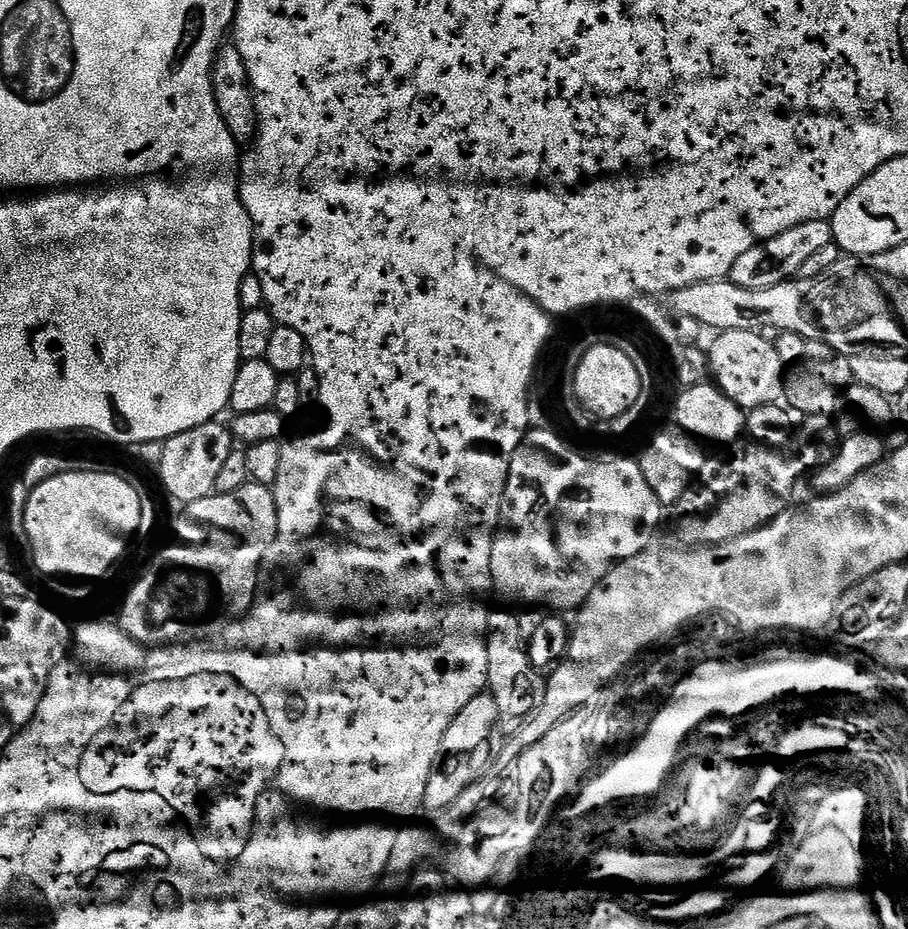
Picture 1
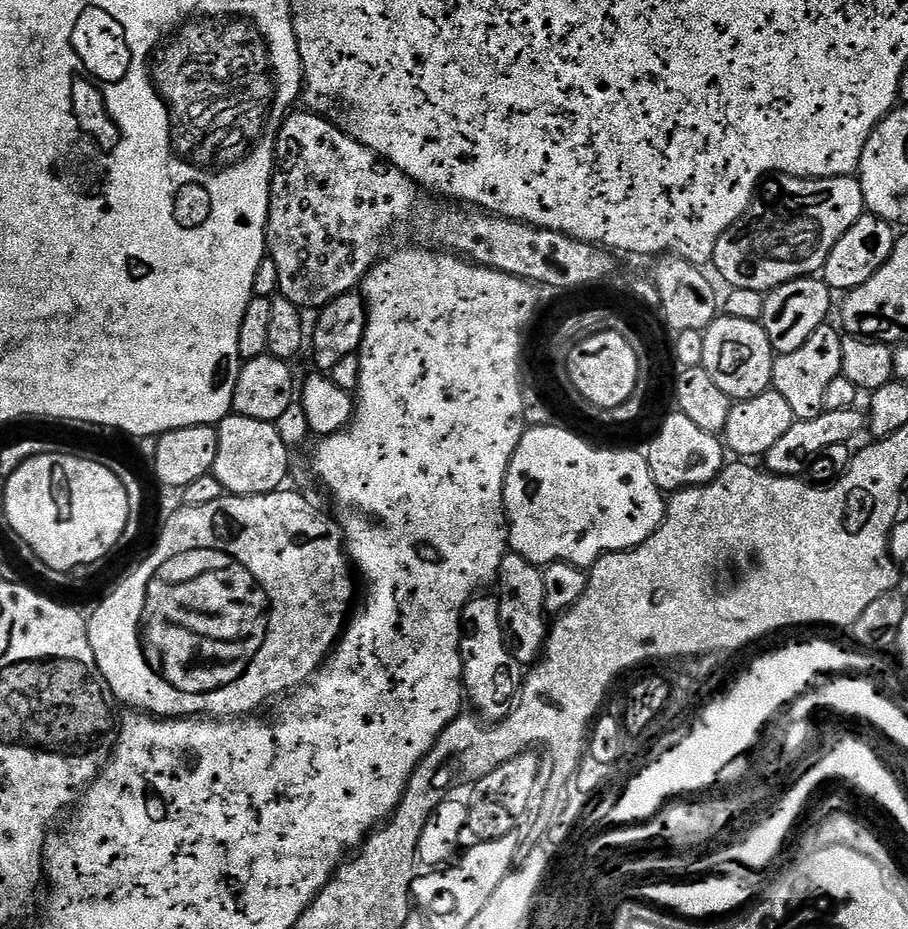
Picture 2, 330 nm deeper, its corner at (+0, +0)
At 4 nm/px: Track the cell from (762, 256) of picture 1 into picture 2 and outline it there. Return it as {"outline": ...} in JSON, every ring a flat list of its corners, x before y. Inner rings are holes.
{"outline":[[772,174,760,181,742,218,720,235,711,263,730,287,767,294,791,280,816,276,838,238,865,212,862,186,855,175,807,180]]}

